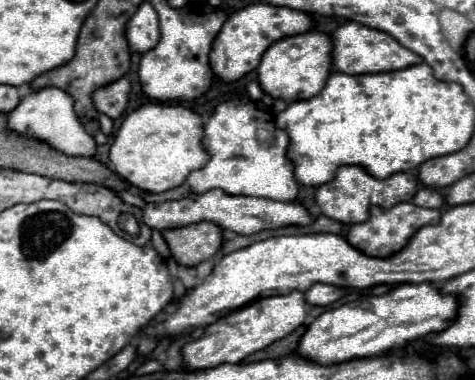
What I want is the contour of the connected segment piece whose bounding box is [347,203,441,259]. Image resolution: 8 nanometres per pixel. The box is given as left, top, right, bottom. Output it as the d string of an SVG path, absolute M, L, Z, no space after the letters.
M399 203L387 211L381 207L373 207L371 215L365 223L351 225L351 229L347 233L347 241L369 257L385 259L385 257L391 257L393 253L399 253L409 243L409 239L413 237L413 233L417 229L431 225L431 223L439 223L439 217L441 217L441 213L437 209L423 209L413 203Z

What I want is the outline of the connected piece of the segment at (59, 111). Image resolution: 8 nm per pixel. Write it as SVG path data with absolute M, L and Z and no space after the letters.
M57 87L31 91L25 99L21 99L21 103L11 113L7 113L7 129L17 135L25 135L29 139L41 139L43 143L49 143L49 147L61 151L63 155L95 157L97 153L97 143L83 129L81 121L73 111L73 97Z

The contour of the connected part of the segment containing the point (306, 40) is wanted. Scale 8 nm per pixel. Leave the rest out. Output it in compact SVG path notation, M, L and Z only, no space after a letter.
M317 31L285 37L273 43L273 47L269 47L261 57L261 65L257 69L263 93L287 103L311 99L317 91L321 91L321 87L325 87L325 79L331 75L331 49L333 45L329 35Z

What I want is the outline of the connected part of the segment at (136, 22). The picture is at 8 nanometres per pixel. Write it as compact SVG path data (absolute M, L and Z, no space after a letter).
M143 1L125 25L125 39L133 53L145 53L157 45L159 19L149 1Z

